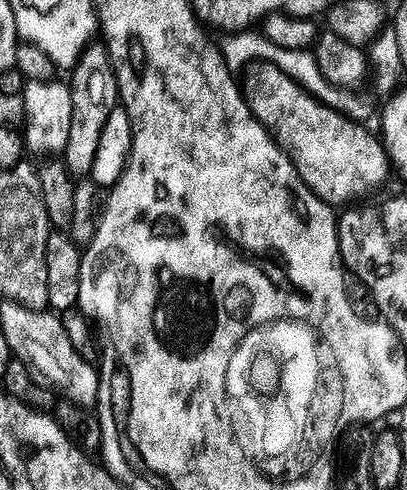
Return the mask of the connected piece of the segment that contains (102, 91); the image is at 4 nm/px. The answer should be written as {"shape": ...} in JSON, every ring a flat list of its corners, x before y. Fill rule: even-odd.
{"shape":[[102,41,91,42,73,70,74,77,69,86,72,107,70,135,68,135,67,147,62,152,62,159,64,159,68,169,66,170,67,174,73,180,82,181,91,176,96,151,99,149,100,133,103,131,104,125,107,124,110,112,109,105,106,105,106,97,111,71,109,51,105,42]]}

